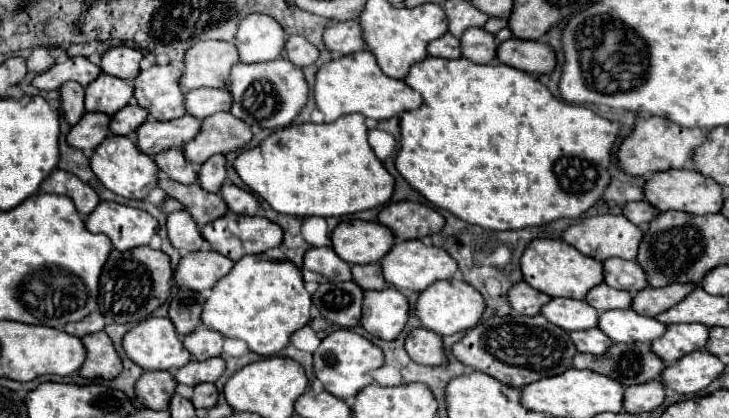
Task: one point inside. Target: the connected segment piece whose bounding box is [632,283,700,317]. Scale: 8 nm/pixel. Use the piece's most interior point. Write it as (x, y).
(650, 302)

